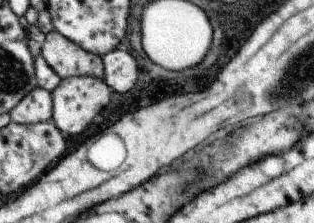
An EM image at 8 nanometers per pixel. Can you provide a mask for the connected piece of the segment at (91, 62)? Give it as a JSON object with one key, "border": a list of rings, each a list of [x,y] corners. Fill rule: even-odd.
{"border":[[[57,31],[45,35],[40,55],[60,79],[88,76],[103,80],[101,56],[84,51]]]}

